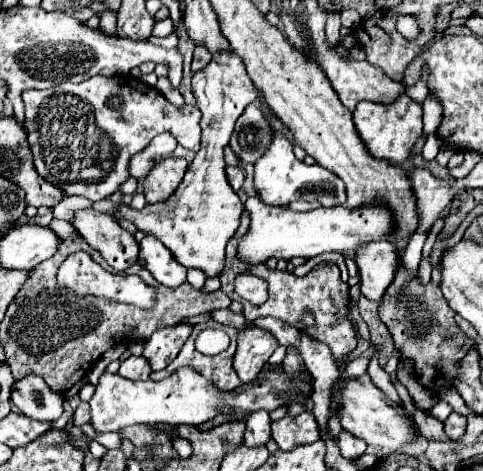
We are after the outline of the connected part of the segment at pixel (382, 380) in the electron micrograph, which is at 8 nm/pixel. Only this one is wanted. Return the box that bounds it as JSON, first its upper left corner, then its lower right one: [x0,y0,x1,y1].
[367,352,399,402]

